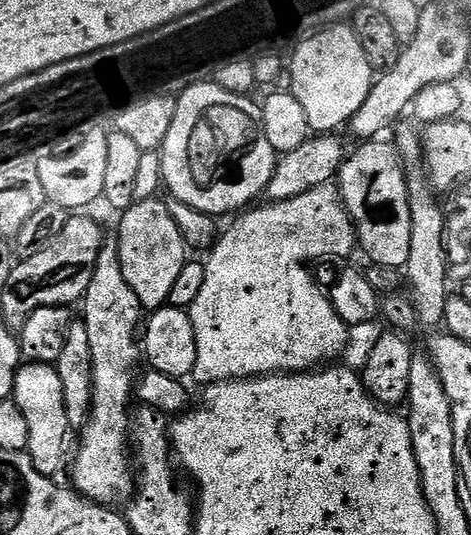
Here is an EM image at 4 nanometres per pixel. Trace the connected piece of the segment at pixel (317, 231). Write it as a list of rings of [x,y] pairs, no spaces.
[[[331,185],[314,187],[309,189],[309,193],[301,193],[301,197],[293,197],[289,201],[281,201],[280,203],[268,202],[267,207],[259,206],[255,205],[244,210],[236,218],[240,219],[224,235],[222,232],[218,236],[215,246],[210,248],[209,254],[206,256],[205,282],[201,288],[200,295],[197,296],[197,301],[193,301],[193,305],[189,308],[193,333],[197,337],[197,365],[193,372],[193,379],[196,379],[199,385],[226,383],[232,379],[253,379],[260,375],[281,375],[284,373],[313,371],[320,365],[327,365],[338,360],[335,358],[347,347],[348,324],[344,323],[343,318],[336,313],[328,292],[326,290],[322,291],[315,284],[314,277],[307,272],[307,267],[303,264],[309,262],[310,259],[323,259],[326,255],[347,255],[351,250],[356,250],[355,225],[352,223],[351,215],[347,211],[338,190]]]

